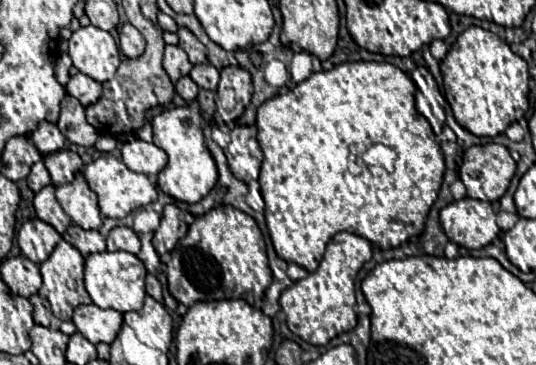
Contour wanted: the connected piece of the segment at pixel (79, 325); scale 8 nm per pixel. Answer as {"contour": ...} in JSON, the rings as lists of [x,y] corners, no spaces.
{"contour":[[[80,305],[74,309],[72,323],[90,343],[112,343],[122,325],[122,313],[96,305]]]}

